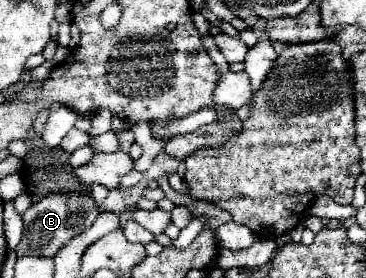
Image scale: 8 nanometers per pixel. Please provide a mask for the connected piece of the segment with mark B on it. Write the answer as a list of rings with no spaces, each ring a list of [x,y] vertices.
[[[49,194],[23,214],[23,238],[17,244],[17,256],[55,256],[67,240],[89,228],[99,216],[97,202],[91,194]]]

